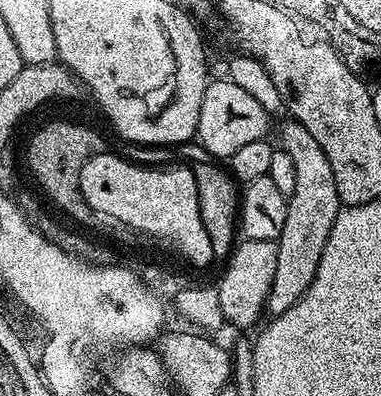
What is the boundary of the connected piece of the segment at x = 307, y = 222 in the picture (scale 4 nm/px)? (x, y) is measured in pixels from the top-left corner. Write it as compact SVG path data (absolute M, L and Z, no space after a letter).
M288 119L280 129L279 148L294 159L294 195L288 198L286 207L286 223L282 223L282 231L276 241L278 247L278 267L274 271L274 283L268 292L266 309L269 314L285 313L300 296L310 287L314 275L318 271L318 259L322 259L322 247L326 247L326 239L330 239L330 227L334 227L334 219L339 215L342 202L338 195L338 187L334 183L334 170L326 160L326 151L318 147L318 139L306 131L300 122Z

